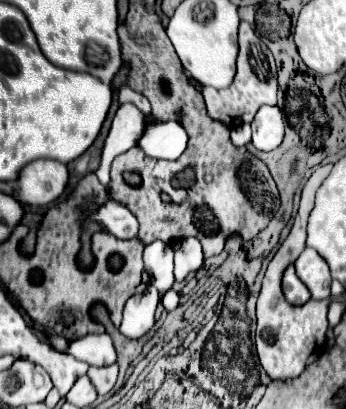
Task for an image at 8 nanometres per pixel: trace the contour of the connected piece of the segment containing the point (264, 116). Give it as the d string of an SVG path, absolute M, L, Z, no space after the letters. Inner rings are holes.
M264 105L252 121L252 145L260 151L272 151L282 143L286 115L278 107Z

